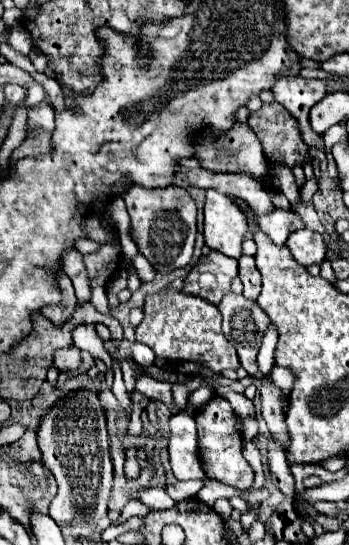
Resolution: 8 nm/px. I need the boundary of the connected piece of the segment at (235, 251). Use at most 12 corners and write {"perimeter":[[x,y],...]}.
{"perimeter":[[215,190],[205,198],[205,244],[241,258],[247,218]]}

